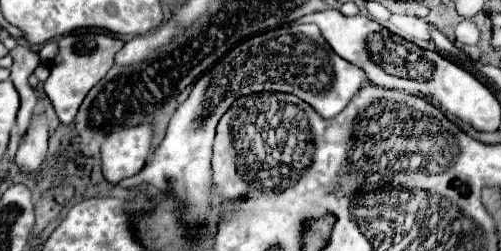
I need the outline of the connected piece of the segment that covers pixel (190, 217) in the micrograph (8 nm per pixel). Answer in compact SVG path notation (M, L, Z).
M287 25L251 37L237 45L193 85L187 101L181 103L171 117L153 159L139 175L159 191L175 193L183 203L183 223L197 227L209 215L213 193L211 147L215 127L237 97L259 91L293 93L307 101L323 119L331 119L349 105L365 83L367 75L363 69L341 59L323 39L317 25Z

